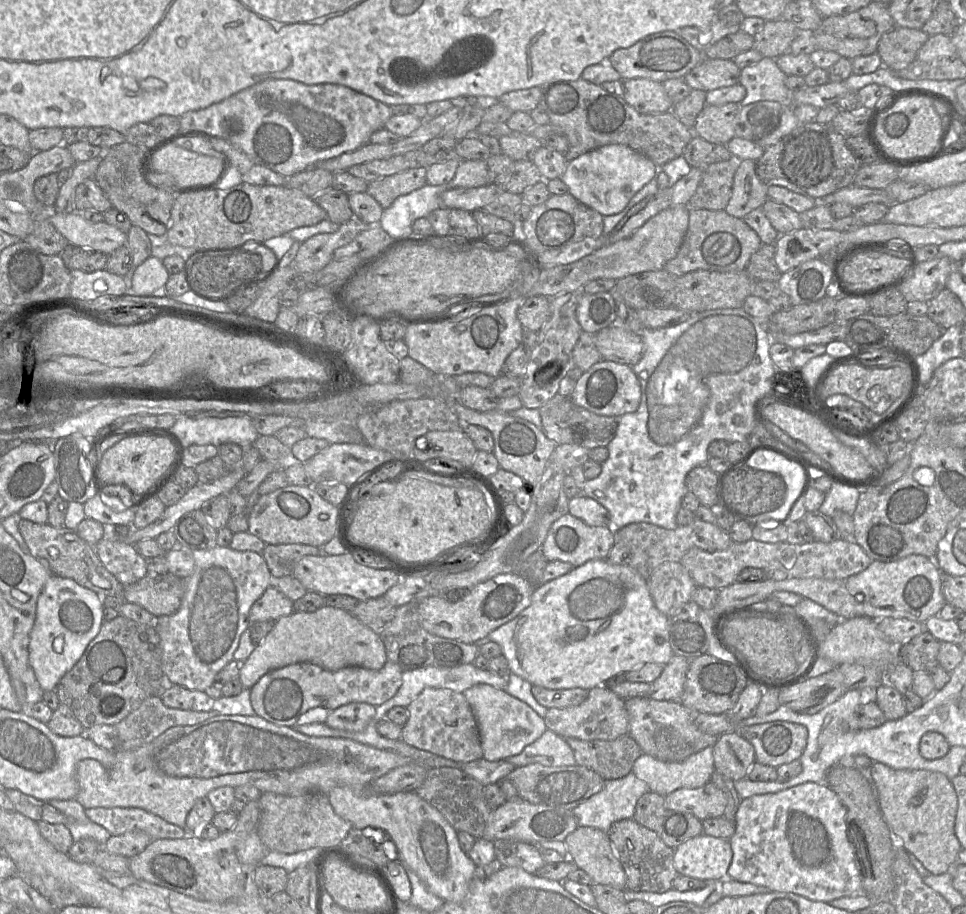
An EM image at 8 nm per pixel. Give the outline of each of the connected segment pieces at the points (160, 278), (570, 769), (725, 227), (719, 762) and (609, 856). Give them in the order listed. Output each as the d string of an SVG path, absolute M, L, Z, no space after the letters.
M149 256L127 279L127 294L136 296L165 296L164 286L169 273L162 260Z
M532 763L515 767L507 776L522 799L555 808L573 809L592 795L598 793L605 780L595 771L578 764L570 766L544 766Z
M690 209L688 229L683 242L664 269L676 278L696 270L745 271L751 256L762 244L757 233L743 219L735 218L724 210Z
M738 732L722 734L713 746L715 771L737 781L748 774L756 762L753 745Z
M578 826L565 839L568 859L585 871L592 883L626 890L626 875L607 833Z

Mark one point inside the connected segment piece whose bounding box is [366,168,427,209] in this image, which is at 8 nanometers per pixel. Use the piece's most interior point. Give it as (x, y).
(385, 191)

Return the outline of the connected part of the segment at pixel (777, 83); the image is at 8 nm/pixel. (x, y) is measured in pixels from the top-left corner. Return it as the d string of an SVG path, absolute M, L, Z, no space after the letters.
M763 57L758 63L740 71L739 84L746 89L741 106L759 101L788 103L790 91L785 85L787 75L773 58Z

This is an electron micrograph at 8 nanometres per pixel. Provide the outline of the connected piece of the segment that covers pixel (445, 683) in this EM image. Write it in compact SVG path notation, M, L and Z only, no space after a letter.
M464 664L457 667L434 667L429 666L412 671L402 672L402 684L396 694L386 702L376 707L375 722L385 718L385 714L394 706L407 707L425 688L446 688L458 693L476 684L489 684L495 688L505 690L508 677L501 677L488 670L477 668L474 664Z

